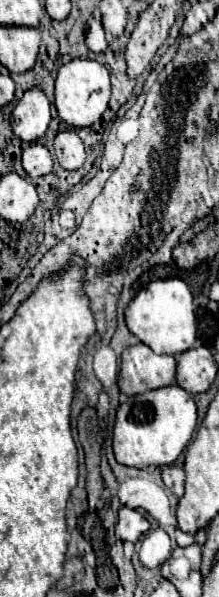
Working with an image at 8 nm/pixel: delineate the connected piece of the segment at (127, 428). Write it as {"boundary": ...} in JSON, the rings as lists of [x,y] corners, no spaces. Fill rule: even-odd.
{"boundary":[[[168,385],[134,397],[120,397],[120,407],[114,425],[114,455],[116,461],[128,467],[162,467],[172,465],[192,439],[194,427],[198,423],[196,403],[192,393],[184,391],[180,385]]]}

